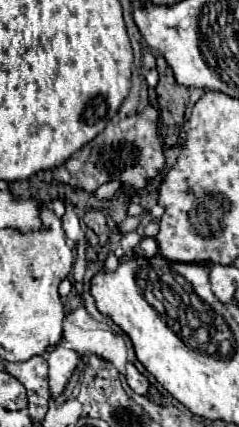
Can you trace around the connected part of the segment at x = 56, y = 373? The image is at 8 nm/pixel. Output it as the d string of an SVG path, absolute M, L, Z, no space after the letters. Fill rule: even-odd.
M58 344L48 356L48 378L50 378L50 402L54 402L66 388L74 368L78 364L78 354L74 350Z

